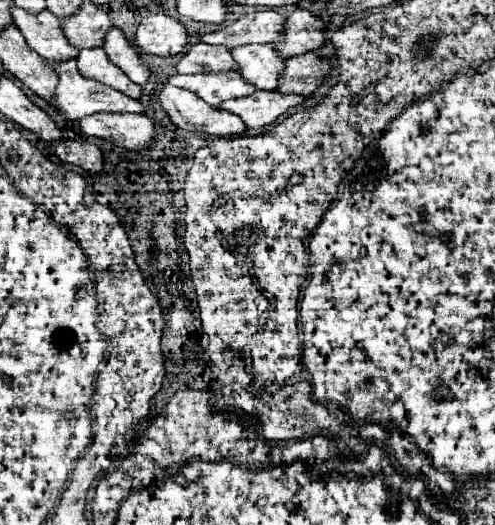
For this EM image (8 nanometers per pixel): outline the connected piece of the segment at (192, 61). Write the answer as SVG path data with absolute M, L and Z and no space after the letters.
M195 43L189 47L187 53L181 55L181 61L175 67L179 73L199 73L199 69L231 71L235 69L235 61L227 47Z

